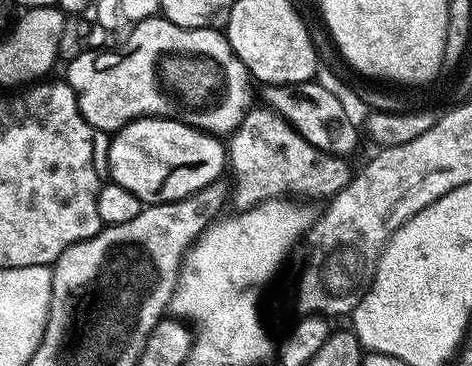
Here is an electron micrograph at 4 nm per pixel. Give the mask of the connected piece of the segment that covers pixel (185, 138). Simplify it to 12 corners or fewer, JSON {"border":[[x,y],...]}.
{"border":[[136,118],[108,177],[143,204],[178,202],[227,170],[220,137]]}

